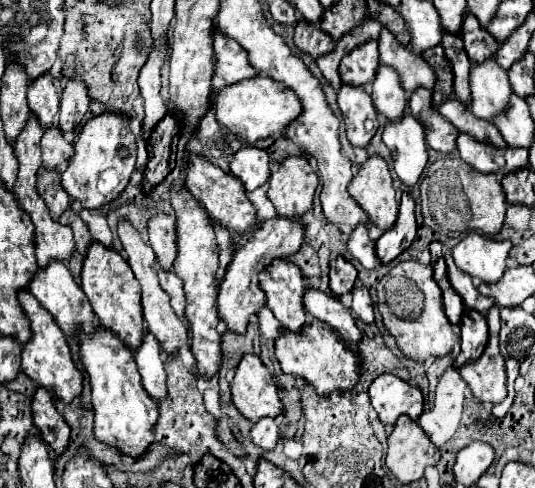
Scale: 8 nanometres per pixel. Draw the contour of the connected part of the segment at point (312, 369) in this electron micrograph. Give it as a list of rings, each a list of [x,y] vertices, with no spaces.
[[[309,320],[303,332],[283,332],[275,340],[275,356],[281,362],[283,372],[305,378],[319,396],[329,396],[331,392],[351,392],[361,378],[361,362],[355,352],[351,352],[343,338],[327,324],[319,320]]]

